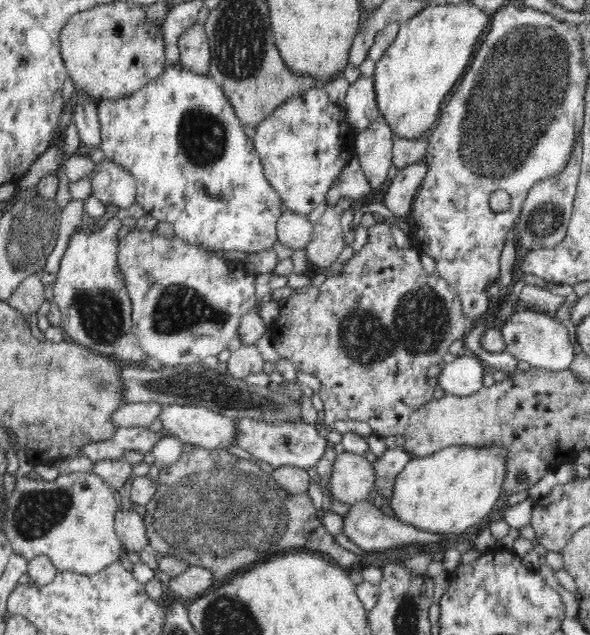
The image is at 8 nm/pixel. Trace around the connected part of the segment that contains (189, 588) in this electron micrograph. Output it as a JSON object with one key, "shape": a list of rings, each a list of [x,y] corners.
{"shape":[[[191,566],[177,577],[172,577],[169,582],[170,593],[186,601],[204,594],[210,586],[217,582],[208,568]]]}

